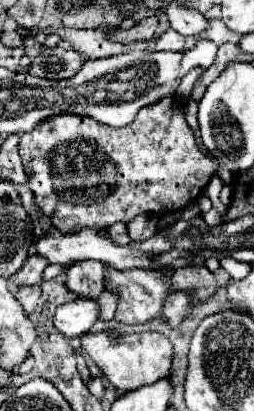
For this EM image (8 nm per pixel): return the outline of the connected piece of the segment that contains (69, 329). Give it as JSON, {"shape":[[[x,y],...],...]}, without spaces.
{"shape":[[[78,298],[56,310],[54,326],[68,338],[86,334],[100,320],[100,304],[94,298]]]}

